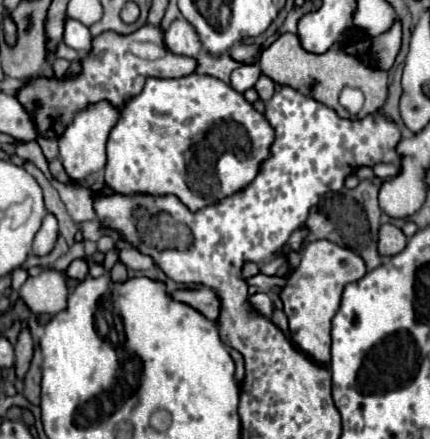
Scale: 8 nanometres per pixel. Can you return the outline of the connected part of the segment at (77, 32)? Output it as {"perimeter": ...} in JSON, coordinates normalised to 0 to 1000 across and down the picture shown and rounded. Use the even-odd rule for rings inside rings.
{"perimeter":[[[151,43],[147,57],[147,98],[174,116],[212,116],[212,75],[207,62],[198,62],[188,48]]]}

